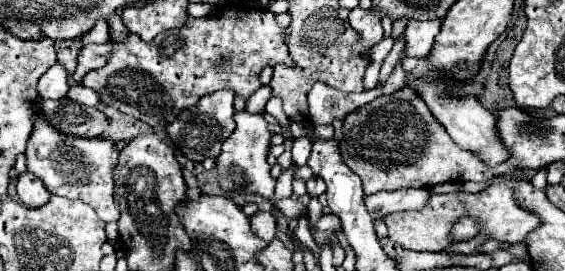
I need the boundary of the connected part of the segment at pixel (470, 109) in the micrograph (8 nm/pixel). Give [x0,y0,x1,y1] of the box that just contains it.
[415,80,511,168]

